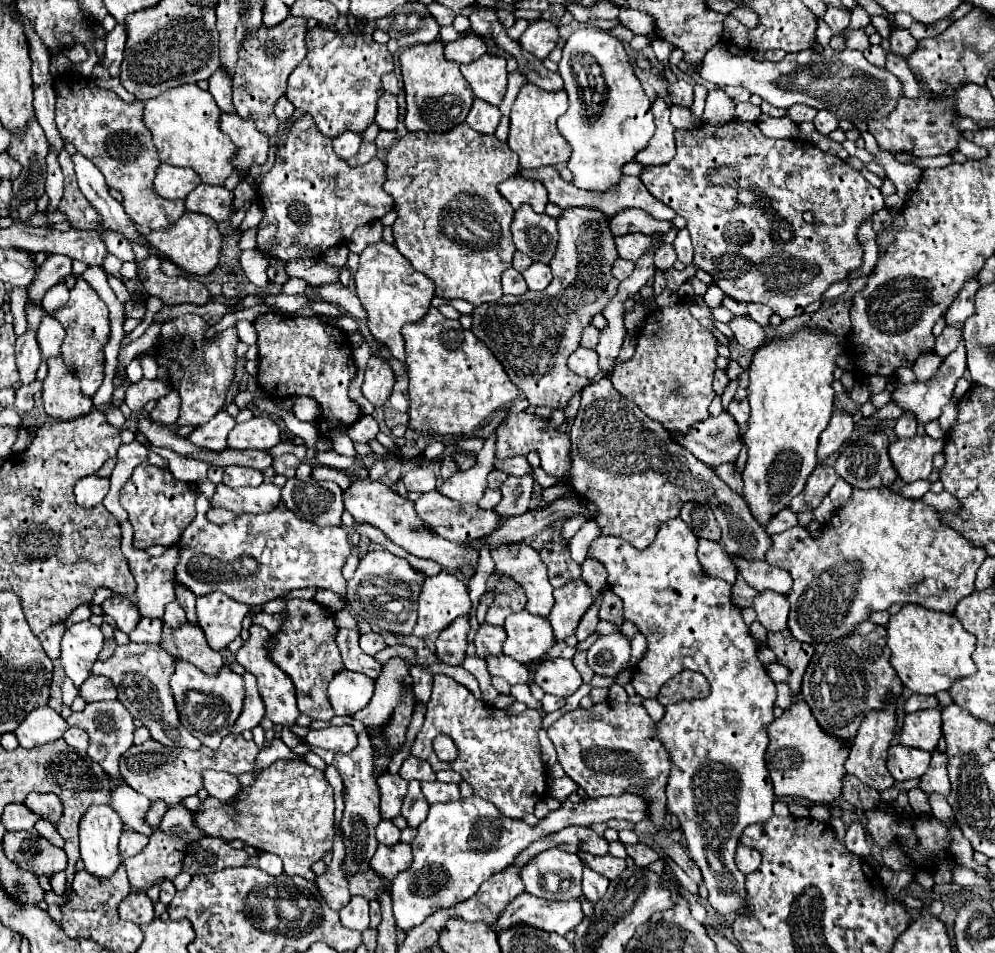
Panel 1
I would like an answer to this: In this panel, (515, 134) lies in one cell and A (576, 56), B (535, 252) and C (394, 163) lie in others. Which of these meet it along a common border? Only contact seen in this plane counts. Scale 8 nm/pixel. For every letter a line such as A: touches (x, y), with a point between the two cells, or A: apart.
A: touches (559, 130)
B: apart
C: touches (515, 153)

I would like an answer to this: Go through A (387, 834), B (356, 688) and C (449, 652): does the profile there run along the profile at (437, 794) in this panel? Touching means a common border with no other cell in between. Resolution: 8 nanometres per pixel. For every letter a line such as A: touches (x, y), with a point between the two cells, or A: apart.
A: apart
B: apart
C: apart

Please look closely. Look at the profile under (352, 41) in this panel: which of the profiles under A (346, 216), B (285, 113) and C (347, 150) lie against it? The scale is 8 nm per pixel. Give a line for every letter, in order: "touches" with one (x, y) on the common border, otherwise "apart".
A: touches (316, 125)
B: touches (290, 101)
C: touches (347, 131)

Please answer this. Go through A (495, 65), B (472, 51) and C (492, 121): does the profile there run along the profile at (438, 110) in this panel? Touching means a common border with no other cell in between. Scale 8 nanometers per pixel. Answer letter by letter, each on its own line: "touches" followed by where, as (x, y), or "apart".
A: touches (466, 81)
B: touches (448, 59)
C: touches (469, 110)

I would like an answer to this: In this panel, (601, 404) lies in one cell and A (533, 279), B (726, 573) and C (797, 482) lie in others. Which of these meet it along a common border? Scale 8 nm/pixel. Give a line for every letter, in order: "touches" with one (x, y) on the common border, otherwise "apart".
A: apart
B: touches (723, 548)
C: touches (751, 512)

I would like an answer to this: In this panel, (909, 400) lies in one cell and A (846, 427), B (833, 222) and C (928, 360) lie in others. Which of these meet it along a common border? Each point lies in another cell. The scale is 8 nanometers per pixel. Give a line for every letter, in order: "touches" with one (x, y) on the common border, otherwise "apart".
A: apart
B: apart
C: touches (933, 374)

